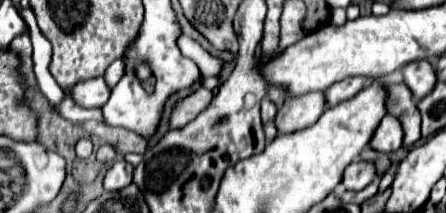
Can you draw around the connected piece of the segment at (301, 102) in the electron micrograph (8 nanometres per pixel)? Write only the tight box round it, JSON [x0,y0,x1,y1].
[277,92,325,134]

